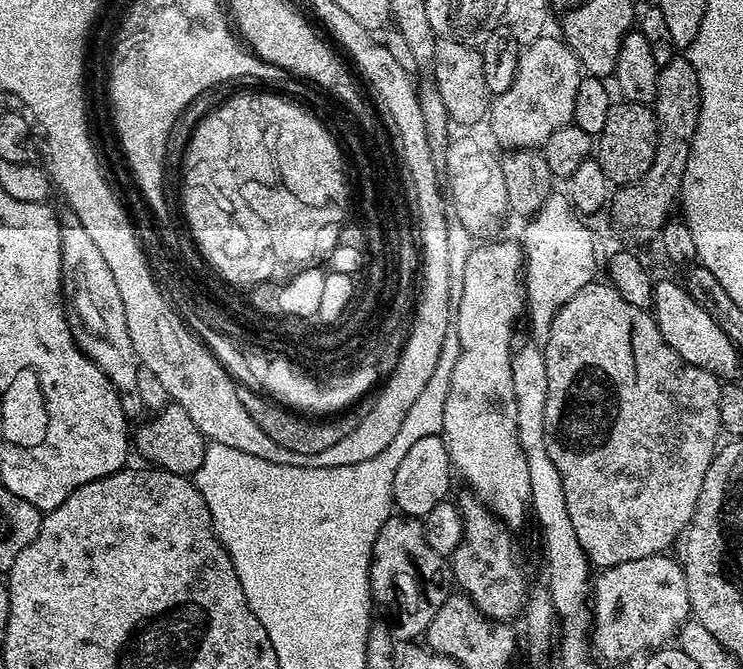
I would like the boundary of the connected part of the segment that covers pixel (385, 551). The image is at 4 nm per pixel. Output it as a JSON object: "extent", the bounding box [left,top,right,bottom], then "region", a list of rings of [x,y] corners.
{"extent":[368,514,453,642],"region":[[[393,514],[378,530],[368,567],[368,586],[377,605],[392,608],[386,616],[396,642],[423,637],[439,607],[449,603],[448,591],[453,591],[452,565],[442,554],[430,550],[424,525],[415,516]]]}

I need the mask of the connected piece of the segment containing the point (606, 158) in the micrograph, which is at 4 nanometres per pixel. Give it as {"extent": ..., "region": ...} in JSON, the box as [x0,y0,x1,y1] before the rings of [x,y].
{"extent":[594,102,656,186],"region":[[[631,102],[613,103],[606,114],[606,126],[602,126],[594,159],[605,172],[609,185],[623,186],[641,180],[650,170],[656,153],[656,113],[647,104]]]}

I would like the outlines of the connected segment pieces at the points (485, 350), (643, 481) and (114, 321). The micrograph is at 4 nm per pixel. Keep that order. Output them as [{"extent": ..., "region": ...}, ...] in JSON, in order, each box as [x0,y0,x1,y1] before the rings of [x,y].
[{"extent":[442,240,532,530],"region":[[[500,240],[495,242],[484,242],[473,247],[472,253],[468,256],[462,269],[458,274],[458,299],[454,304],[454,339],[460,343],[458,362],[454,362],[454,370],[448,379],[448,393],[446,394],[446,410],[442,414],[444,426],[444,445],[452,459],[452,467],[465,480],[467,487],[479,498],[484,505],[491,510],[499,520],[509,528],[517,530],[524,524],[524,519],[529,519],[532,506],[532,487],[530,486],[530,474],[526,470],[526,454],[518,442],[518,402],[514,394],[514,374],[512,373],[512,353],[514,351],[514,339],[512,335],[516,332],[516,319],[521,318],[526,308],[525,289],[522,287],[522,269],[525,267],[525,254],[523,247],[512,240]]]},{"extent":[542,282,722,570],"region":[[[593,282],[582,287],[574,298],[570,298],[558,310],[553,325],[550,326],[549,340],[542,348],[546,362],[546,450],[554,466],[558,466],[558,474],[562,474],[562,490],[566,490],[566,510],[570,510],[570,522],[574,522],[578,542],[582,542],[582,550],[588,556],[589,565],[596,567],[597,564],[597,569],[600,570],[667,553],[667,548],[687,533],[688,525],[694,518],[694,510],[698,506],[698,494],[702,494],[702,482],[706,482],[706,470],[710,470],[710,462],[718,451],[716,439],[722,436],[718,414],[721,381],[698,366],[690,366],[672,349],[666,338],[662,338],[651,311],[630,306],[630,302],[626,302],[626,298],[622,298],[622,294],[618,294],[611,283],[603,283]]]},{"extent":[60,210,142,414],"region":[[[71,210],[65,211],[60,216],[60,233],[62,234],[62,268],[64,274],[64,298],[67,307],[80,319],[78,324],[78,343],[82,351],[88,355],[93,362],[110,378],[112,385],[120,393],[120,400],[124,404],[124,411],[135,414],[141,411],[142,405],[136,391],[138,374],[136,373],[138,361],[134,342],[130,342],[130,330],[126,326],[126,309],[122,306],[122,297],[118,291],[118,286],[114,278],[110,275],[110,270],[106,266],[102,253],[98,250],[98,245],[90,238],[90,234],[78,222],[78,218]]]}]

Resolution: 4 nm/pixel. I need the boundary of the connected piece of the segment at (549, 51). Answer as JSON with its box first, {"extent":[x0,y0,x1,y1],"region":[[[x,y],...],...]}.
{"extent":[486,34,582,150],"region":[[[545,34],[534,43],[527,45],[520,53],[518,62],[518,74],[510,90],[506,94],[495,97],[491,101],[486,117],[486,124],[492,127],[492,136],[501,144],[501,149],[515,150],[517,148],[539,149],[562,126],[573,123],[574,98],[578,94],[578,86],[582,79],[580,59],[570,50],[570,46],[564,43],[559,35]]]}

